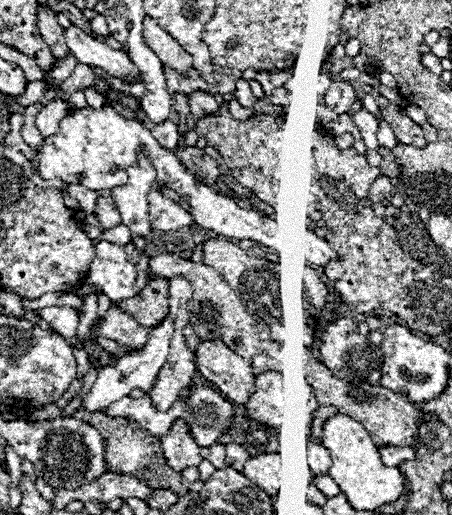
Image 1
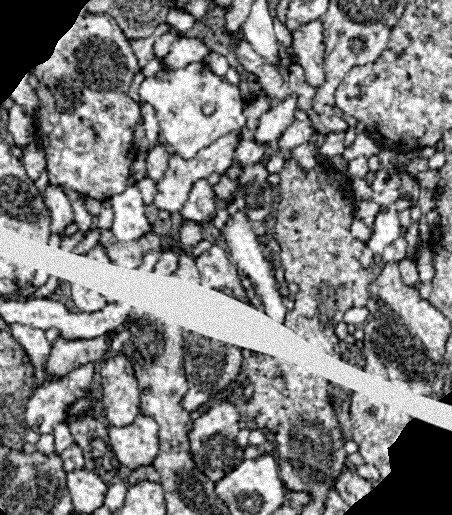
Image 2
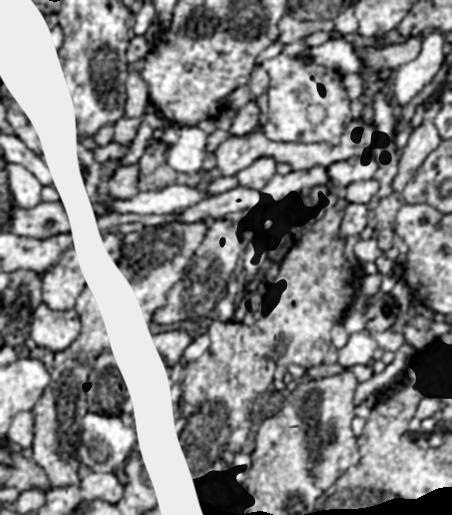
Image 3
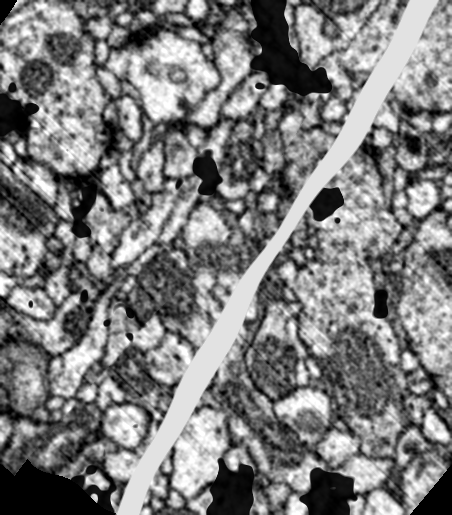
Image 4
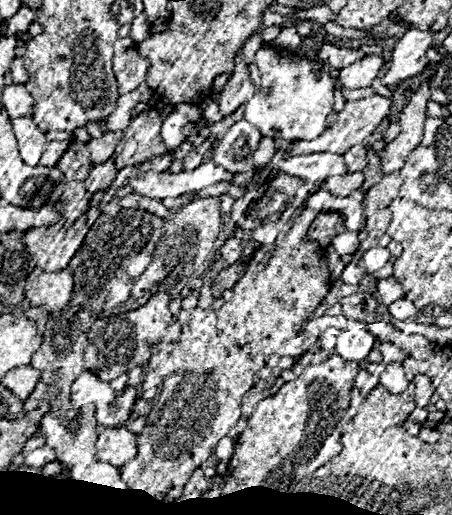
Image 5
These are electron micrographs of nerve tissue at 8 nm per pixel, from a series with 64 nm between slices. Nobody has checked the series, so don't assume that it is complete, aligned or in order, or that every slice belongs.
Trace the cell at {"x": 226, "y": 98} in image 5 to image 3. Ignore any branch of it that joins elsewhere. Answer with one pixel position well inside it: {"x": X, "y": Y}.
{"x": 246, "y": 120}

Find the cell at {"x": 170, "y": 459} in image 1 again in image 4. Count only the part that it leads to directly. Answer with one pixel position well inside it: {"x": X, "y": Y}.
{"x": 67, "y": 373}

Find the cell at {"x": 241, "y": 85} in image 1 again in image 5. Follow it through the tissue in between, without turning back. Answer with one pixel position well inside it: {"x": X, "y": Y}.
{"x": 348, "y": 242}

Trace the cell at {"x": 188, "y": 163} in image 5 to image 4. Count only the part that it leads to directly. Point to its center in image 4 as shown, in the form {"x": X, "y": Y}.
{"x": 150, "y": 171}

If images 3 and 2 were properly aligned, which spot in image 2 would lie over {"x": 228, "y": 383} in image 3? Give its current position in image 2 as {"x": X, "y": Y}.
{"x": 297, "y": 393}

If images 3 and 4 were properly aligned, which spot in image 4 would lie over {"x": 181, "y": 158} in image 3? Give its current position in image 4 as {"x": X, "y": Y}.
{"x": 116, "y": 202}

